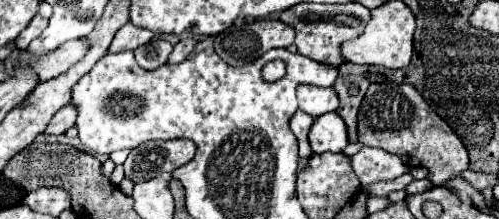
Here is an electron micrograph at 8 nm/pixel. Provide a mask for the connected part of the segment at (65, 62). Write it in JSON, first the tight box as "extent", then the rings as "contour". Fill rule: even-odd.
{"extent":[33,39,89,81],"contour":[[[75,39],[69,43],[63,43],[57,47],[57,51],[45,55],[45,59],[33,59],[37,65],[37,75],[41,81],[53,79],[61,73],[65,73],[69,67],[73,67],[77,61],[85,57],[89,51],[89,41],[87,39]]]}

